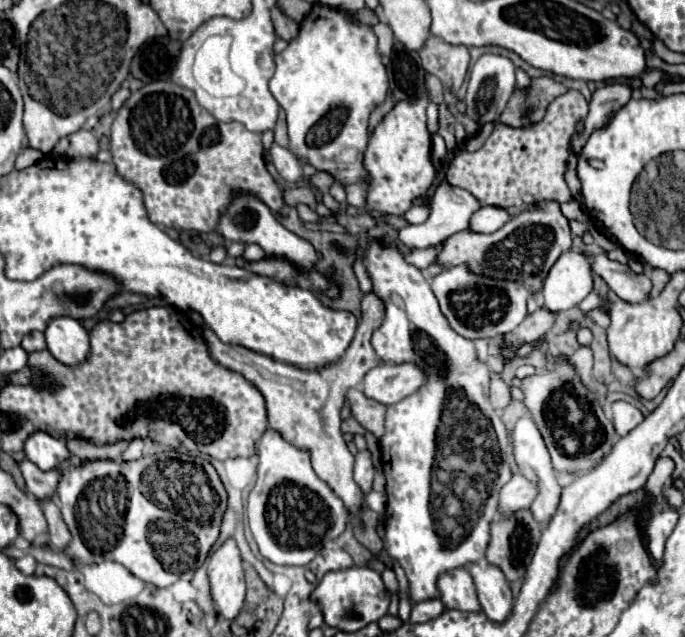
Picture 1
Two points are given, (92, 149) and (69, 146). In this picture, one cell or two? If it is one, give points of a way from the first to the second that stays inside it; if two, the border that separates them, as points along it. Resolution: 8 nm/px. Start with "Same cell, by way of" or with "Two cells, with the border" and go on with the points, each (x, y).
Same cell, by way of (81, 148)

